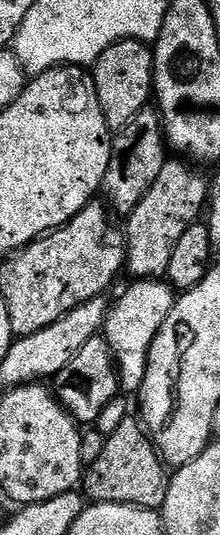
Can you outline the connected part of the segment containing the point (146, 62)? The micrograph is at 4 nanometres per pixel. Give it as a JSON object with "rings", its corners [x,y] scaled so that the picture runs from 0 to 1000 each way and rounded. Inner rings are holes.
{"rings":[[[577,71],[482,90],[482,97],[464,97],[464,105],[414,125],[409,136],[445,172],[464,217],[482,217],[495,245],[523,247],[591,232],[591,224],[609,224],[609,217],[627,217],[627,209],[677,196],[700,176],[691,95],[695,88],[677,80]]]}

